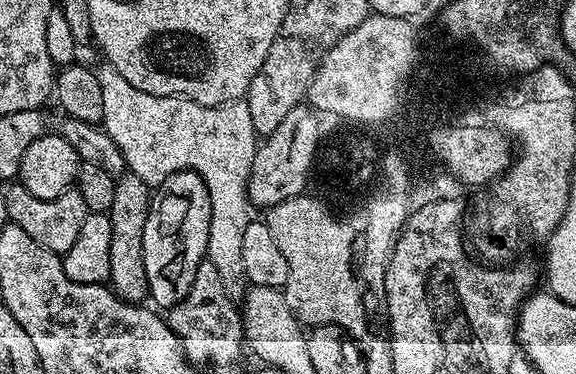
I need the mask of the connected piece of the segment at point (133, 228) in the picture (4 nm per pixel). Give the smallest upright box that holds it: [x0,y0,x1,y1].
[109,173,151,304]

